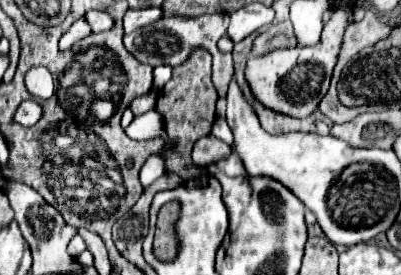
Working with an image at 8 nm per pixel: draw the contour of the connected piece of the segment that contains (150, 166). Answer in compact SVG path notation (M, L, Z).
M153 153L141 167L141 183L143 187L151 185L155 179L159 179L161 175L167 173L167 167L165 167L165 157L161 153Z

